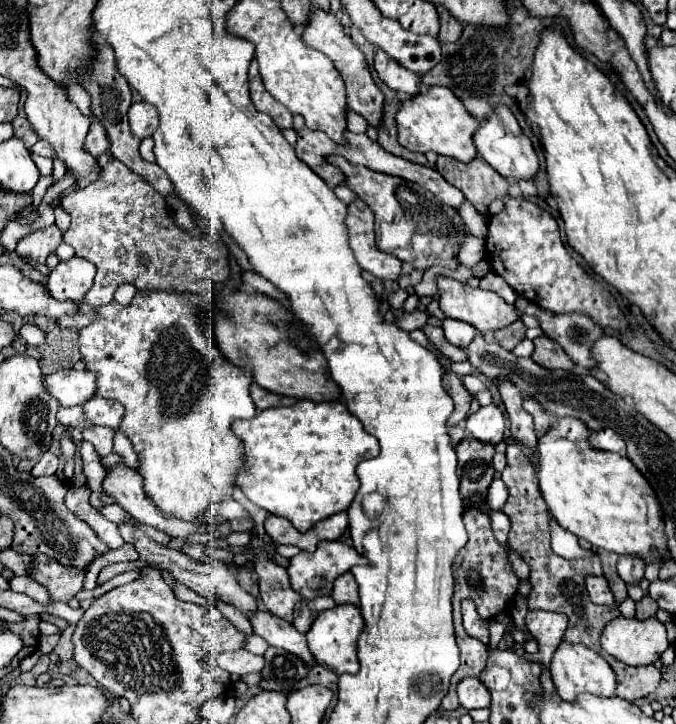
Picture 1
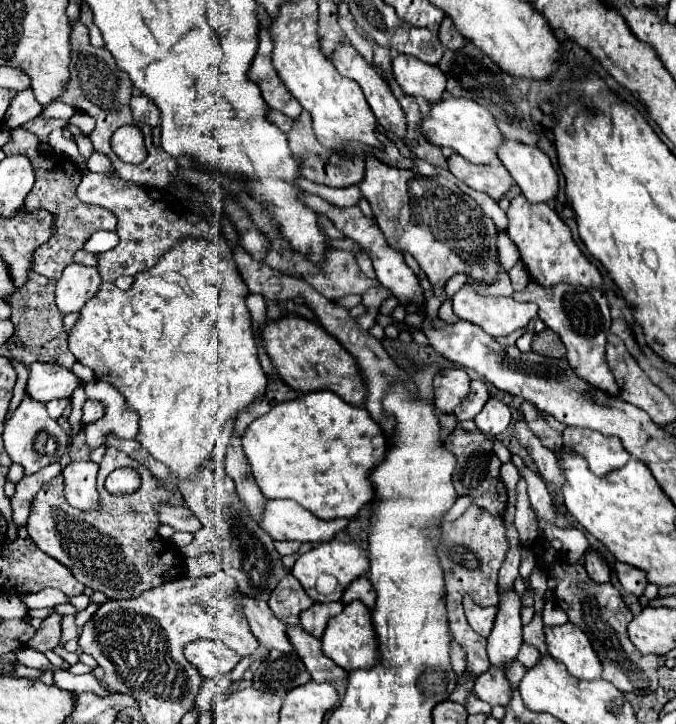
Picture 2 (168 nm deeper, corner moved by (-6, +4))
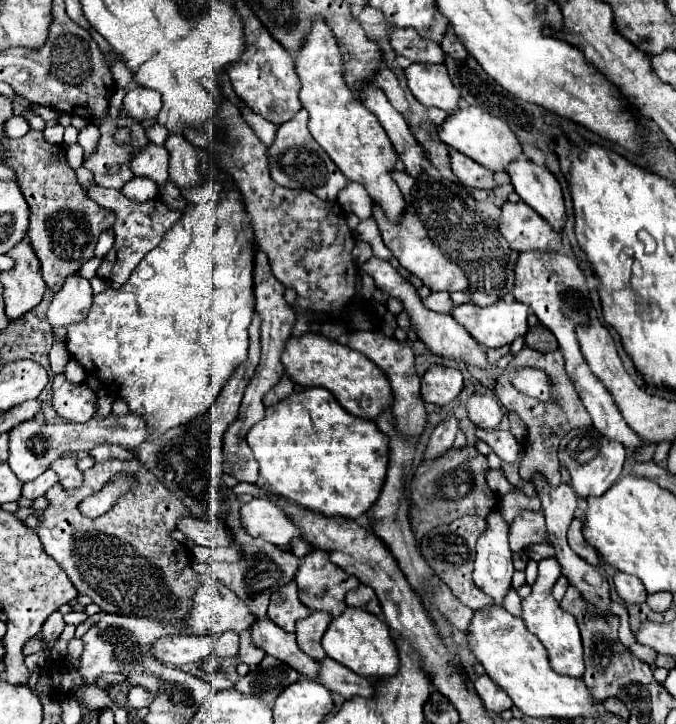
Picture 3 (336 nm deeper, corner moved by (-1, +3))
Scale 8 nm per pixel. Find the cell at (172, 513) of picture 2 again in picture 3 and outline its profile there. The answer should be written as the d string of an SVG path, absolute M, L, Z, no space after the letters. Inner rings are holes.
M184 518L178 522L178 530L184 532L188 540L212 550L232 544L232 534L230 530L226 530L226 526L222 526L222 522L204 522L196 518Z

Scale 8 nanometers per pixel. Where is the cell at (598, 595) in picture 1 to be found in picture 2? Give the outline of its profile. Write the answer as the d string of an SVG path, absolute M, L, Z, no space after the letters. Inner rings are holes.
M595 551L585 555L585 569L595 583L609 583L609 565Z

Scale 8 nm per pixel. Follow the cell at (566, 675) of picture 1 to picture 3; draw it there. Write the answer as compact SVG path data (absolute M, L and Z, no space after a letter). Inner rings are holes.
M546 558L546 560L540 562L538 578L532 584L532 592L530 592L530 596L526 596L522 600L522 616L520 618L526 624L526 628L544 644L544 648L548 652L550 666L558 674L572 676L572 678L582 678L582 674L584 674L584 658L582 658L580 630L576 626L574 616L562 612L558 602L552 596L552 586L556 584L558 576L560 576L560 566L558 566L556 558Z

